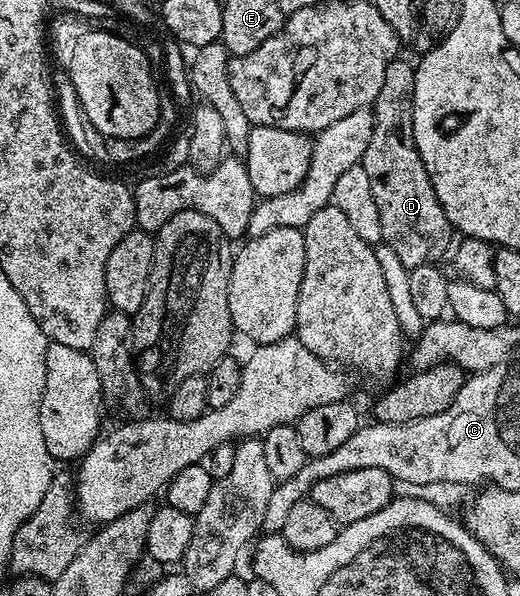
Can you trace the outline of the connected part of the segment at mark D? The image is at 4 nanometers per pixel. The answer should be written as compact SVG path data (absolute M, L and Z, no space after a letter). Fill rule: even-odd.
M398 59L387 67L387 75L383 79L383 87L379 87L379 95L373 109L371 143L367 143L367 151L361 160L363 171L367 171L371 179L371 195L375 195L375 207L379 207L379 219L383 222L382 242L396 252L403 267L408 270L440 262L440 257L445 252L450 252L455 241L453 225L447 219L445 209L435 195L435 187L431 183L427 167L415 147L413 100L416 74L417 70L412 60L409 62Z

